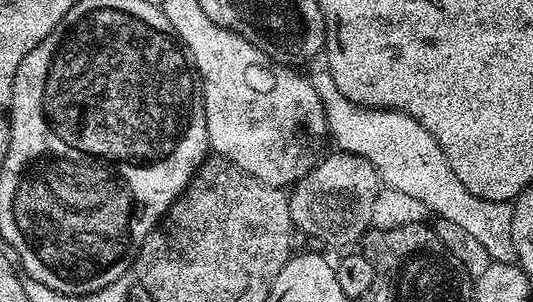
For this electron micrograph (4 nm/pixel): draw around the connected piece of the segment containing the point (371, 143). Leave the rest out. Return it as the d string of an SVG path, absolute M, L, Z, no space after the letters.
M326 55L316 56L310 61L310 68L309 79L313 90L317 90L317 98L321 98L330 139L335 139L335 144L339 147L336 149L340 153L368 160L375 167L376 177L391 187L380 187L373 196L371 228L393 230L397 226L424 223L428 219L428 208L429 211L436 212L434 215L438 219L454 222L456 226L461 226L461 230L477 238L490 260L516 263L510 233L510 203L469 194L469 190L457 182L433 134L429 134L429 130L425 130L425 126L421 126L421 122L409 114L397 112L393 108L366 108L349 102L349 98L337 90L337 82L333 82Z

